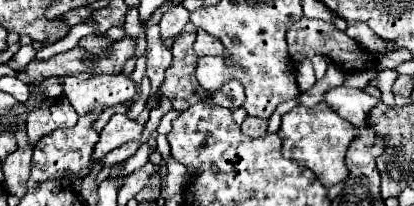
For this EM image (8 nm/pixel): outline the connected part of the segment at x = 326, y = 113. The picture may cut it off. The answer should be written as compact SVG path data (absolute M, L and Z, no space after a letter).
M323 102L313 108L295 106L291 112L283 114L281 134L283 134L283 148L281 148L283 156L305 164L325 188L331 188L333 184L339 184L347 178L345 152L351 138L355 136L355 126L339 118L329 106L325 106Z

